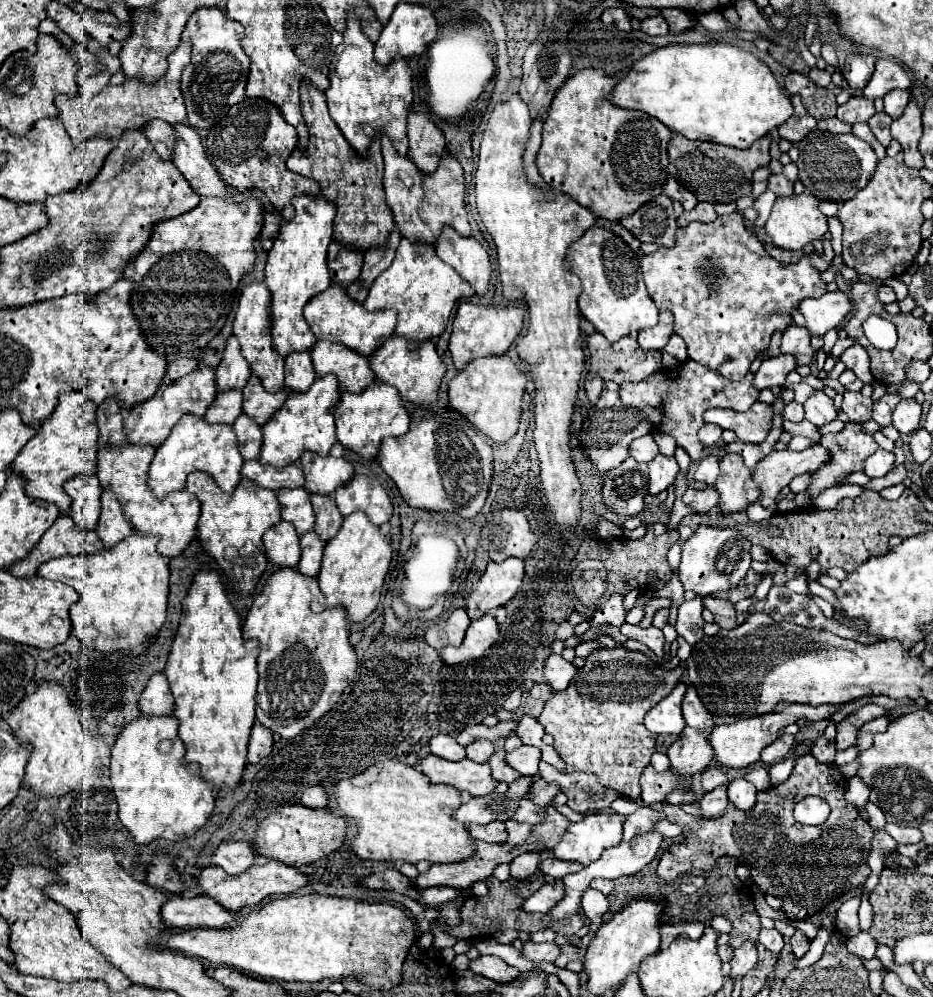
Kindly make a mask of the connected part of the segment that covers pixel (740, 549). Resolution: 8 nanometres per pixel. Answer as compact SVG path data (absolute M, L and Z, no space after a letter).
M699 525L697 531L681 543L679 579L685 589L691 589L699 597L713 595L717 591L729 591L739 585L751 565L751 541L737 529L717 529Z

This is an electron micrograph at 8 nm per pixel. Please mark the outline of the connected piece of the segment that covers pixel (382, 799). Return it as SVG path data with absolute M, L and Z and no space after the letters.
M383 761L383 765L373 765L367 771L335 783L337 803L341 815L357 821L357 839L353 849L361 859L371 861L405 861L419 863L427 859L429 863L457 863L473 855L473 839L465 825L453 819L453 811L461 805L461 795L451 785L433 785L425 773L415 767L403 765L399 761Z

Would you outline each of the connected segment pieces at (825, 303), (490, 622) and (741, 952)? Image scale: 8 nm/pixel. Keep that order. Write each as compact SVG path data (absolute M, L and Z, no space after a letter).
M843 291L825 293L819 299L805 299L799 307L807 319L811 335L825 335L829 329L837 329L841 321L851 313L851 299Z
M485 615L481 619L473 619L463 643L459 647L441 649L441 659L447 665L457 665L463 661L471 661L481 657L498 640L499 629L495 617Z
M743 943L741 947L737 947L731 959L731 973L729 973L731 981L745 977L745 973L753 969L755 963L757 963L757 949L753 943Z

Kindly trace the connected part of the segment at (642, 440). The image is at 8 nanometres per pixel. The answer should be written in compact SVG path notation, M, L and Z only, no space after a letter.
M645 435L645 437L639 437L631 443L629 453L631 453L631 457L635 457L635 461L649 463L659 455L659 447L653 441L653 435Z

